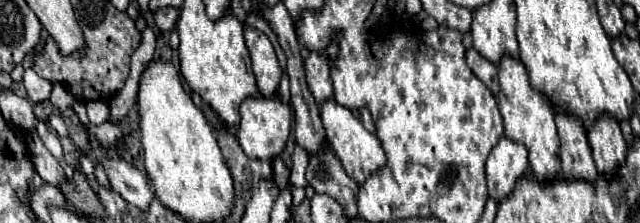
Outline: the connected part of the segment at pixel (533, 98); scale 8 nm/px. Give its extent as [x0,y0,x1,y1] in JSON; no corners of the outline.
[497,55,559,181]

